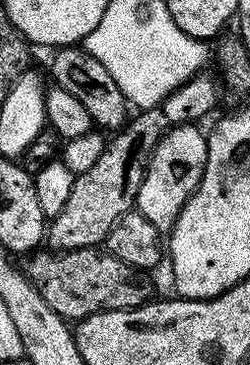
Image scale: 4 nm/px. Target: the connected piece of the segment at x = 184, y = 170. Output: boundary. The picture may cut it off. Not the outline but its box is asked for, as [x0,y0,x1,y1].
[136,125,209,233]

